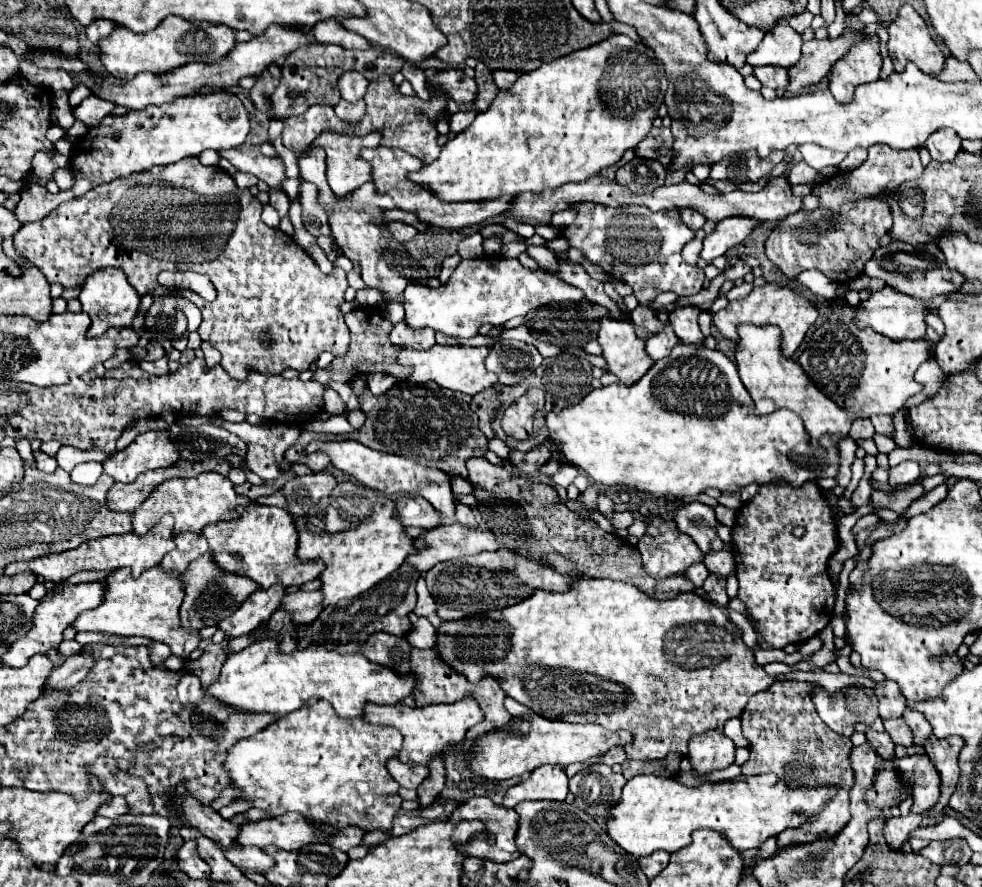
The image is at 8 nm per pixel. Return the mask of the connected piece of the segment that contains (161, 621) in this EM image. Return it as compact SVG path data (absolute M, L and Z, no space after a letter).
M154 566L144 572L140 578L132 576L130 568L120 568L114 576L108 578L108 594L104 602L90 612L80 614L76 618L76 630L94 630L94 632L110 632L118 636L144 636L156 642L164 642L170 646L174 656L184 656L190 660L190 652L200 644L200 632L184 630L180 626L180 604L184 596L184 582L178 572L164 570L162 566Z

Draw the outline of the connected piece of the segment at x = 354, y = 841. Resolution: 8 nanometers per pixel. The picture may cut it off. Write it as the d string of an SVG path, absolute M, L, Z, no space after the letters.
M348 826L336 836L328 836L323 843L348 852L350 848L356 848L356 846L362 844L364 834L366 834L366 832L362 832L362 830L356 826Z

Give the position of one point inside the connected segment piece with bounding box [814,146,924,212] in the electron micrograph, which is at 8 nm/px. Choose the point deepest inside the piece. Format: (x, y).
(884, 167)

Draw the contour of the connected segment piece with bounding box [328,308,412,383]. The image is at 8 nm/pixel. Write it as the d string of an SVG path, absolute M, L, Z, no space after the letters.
M358 308L354 310L352 314L346 314L344 316L346 322L350 322L350 334L352 334L352 340L350 340L350 350L346 352L344 356L344 366L342 368L336 368L336 364L332 364L328 370L328 376L332 380L338 380L340 382L349 383L356 376L368 373L384 373L392 374L396 376L398 382L406 382L406 378L410 378L412 374L412 368L410 366L402 366L398 364L398 354L400 354L400 346L392 344L390 342L390 330L392 330L392 324L382 316L382 312L378 310L366 310L366 308Z

